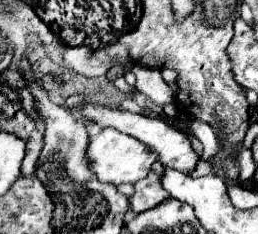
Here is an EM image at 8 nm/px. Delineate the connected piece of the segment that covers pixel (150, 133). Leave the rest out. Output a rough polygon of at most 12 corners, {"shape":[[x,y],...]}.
{"shape":[[82,107],[86,121],[114,127],[158,153],[160,163],[190,175],[198,153],[164,119]]}

